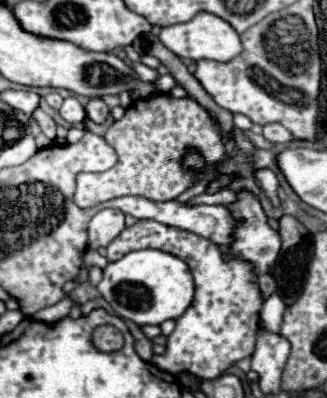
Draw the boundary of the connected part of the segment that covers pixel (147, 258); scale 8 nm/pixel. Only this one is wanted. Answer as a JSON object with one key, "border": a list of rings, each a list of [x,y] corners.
{"border":[[[137,250],[125,254],[117,262],[109,262],[97,290],[109,302],[115,314],[135,324],[161,324],[169,318],[177,320],[193,302],[193,276],[189,266],[173,254],[161,250]]]}

